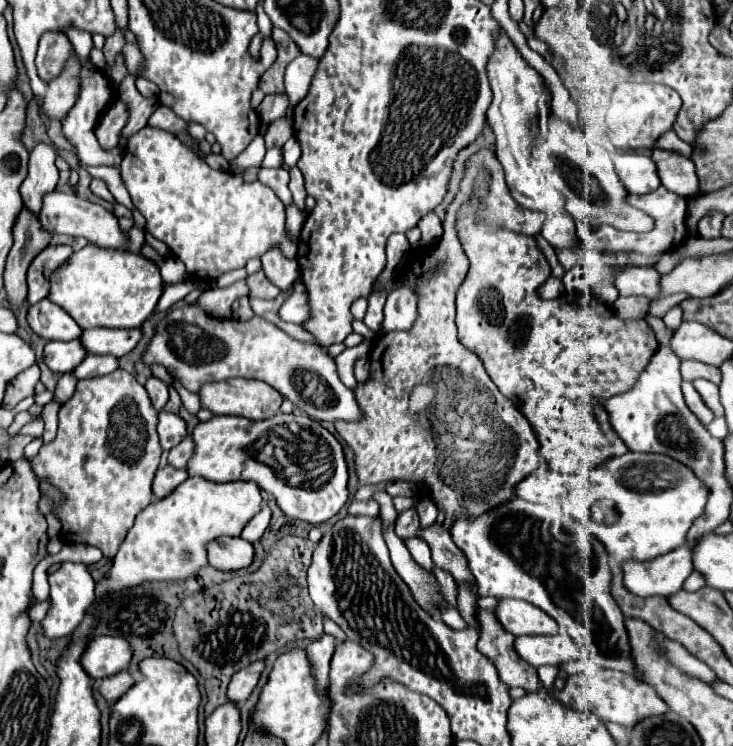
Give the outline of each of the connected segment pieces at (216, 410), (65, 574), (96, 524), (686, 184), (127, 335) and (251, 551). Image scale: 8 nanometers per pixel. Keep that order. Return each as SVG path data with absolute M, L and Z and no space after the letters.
M229 378L225 382L207 382L199 390L199 400L201 400L201 408L207 408L213 414L231 414L231 416L245 416L249 420L265 420L279 412L283 396L261 380Z
M61 562L59 570L49 576L49 584L51 584L51 596L49 596L51 606L49 606L45 618L39 624L41 624L43 636L55 640L55 638L69 636L79 626L79 622L83 620L85 610L89 608L89 604L95 598L95 580L87 572L87 566L85 564Z
M115 370L107 376L79 380L75 394L59 408L59 428L53 442L43 444L39 454L27 458L39 482L49 482L63 494L63 502L55 504L41 494L39 508L43 514L53 512L61 522L61 532L71 542L95 546L105 558L113 558L137 514L153 502L151 482L161 458L157 438L157 410L151 404L147 390L125 370Z
M655 148L653 162L657 164L657 174L661 178L661 184L669 192L681 194L683 198L691 198L699 192L699 180L691 158L685 158L683 154L677 154L673 150Z
M91 328L83 332L81 342L91 354L111 354L121 358L129 354L139 344L141 338L143 338L141 328L131 328L131 330Z
M229 536L213 540L207 546L207 552L209 552L209 564L225 572L249 568L255 556L255 548L251 542L243 538L229 538Z

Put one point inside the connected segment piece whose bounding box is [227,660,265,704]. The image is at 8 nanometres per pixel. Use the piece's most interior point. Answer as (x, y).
(242, 684)

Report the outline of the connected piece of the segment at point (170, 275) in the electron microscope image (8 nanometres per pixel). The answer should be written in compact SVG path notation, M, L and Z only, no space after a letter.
M167 258L161 264L161 276L165 284L177 284L185 276L185 264L181 264L179 258Z

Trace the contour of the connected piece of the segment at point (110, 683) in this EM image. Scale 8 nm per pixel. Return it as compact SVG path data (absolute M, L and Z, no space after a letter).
M125 670L125 672L119 672L119 674L115 674L115 676L107 676L107 678L99 680L99 682L97 682L97 690L103 694L103 698L105 698L109 704L113 704L113 702L117 702L133 684L135 684L133 676Z

